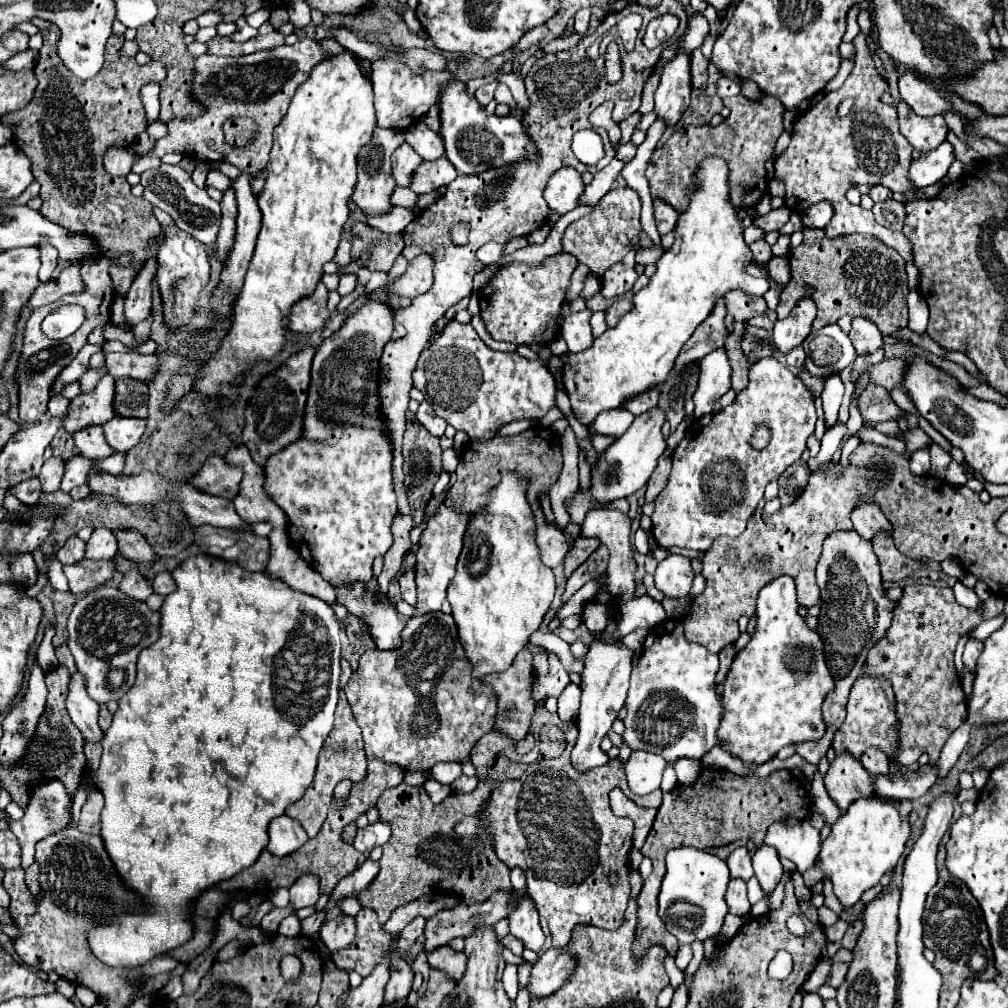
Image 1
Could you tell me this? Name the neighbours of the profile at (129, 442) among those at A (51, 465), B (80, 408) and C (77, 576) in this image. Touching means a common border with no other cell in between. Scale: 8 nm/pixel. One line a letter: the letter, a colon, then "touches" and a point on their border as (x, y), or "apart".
A: apart
B: touches (109, 419)
C: apart

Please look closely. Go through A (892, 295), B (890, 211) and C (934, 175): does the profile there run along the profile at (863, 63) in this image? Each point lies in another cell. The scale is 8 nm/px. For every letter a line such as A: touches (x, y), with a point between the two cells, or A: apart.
A: touches (872, 236)
B: touches (881, 224)
C: touches (910, 177)

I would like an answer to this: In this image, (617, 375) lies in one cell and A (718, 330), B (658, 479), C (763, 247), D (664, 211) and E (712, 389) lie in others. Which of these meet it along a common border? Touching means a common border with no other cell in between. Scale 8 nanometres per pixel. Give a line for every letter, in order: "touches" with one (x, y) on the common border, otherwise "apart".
A: touches (695, 329)
B: apart
C: touches (752, 252)
D: touches (676, 221)
E: apart

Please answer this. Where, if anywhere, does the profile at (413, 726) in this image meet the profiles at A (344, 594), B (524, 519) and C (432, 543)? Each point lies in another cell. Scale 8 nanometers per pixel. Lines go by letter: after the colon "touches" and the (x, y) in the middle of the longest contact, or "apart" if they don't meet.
A: touches (400, 638)
B: touches (463, 648)
C: touches (427, 613)

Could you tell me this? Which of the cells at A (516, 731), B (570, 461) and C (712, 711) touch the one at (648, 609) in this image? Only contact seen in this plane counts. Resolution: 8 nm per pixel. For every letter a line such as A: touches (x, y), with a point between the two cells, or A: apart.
A: apart
B: apart
C: touches (658, 625)

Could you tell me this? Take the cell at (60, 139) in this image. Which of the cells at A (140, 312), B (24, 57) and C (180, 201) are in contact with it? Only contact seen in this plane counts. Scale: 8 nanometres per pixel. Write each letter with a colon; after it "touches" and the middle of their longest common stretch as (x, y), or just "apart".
A: touches (134, 278)
B: touches (37, 60)
C: touches (148, 201)

